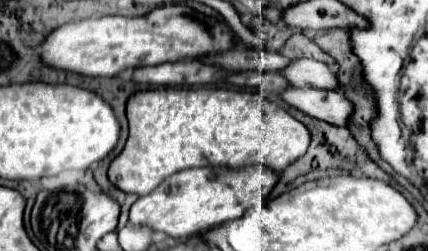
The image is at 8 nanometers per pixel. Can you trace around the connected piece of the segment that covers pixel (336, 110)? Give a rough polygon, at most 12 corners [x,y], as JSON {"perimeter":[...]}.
{"perimeter":[[293,89],[283,99],[299,111],[347,127],[355,105],[341,93]]}

